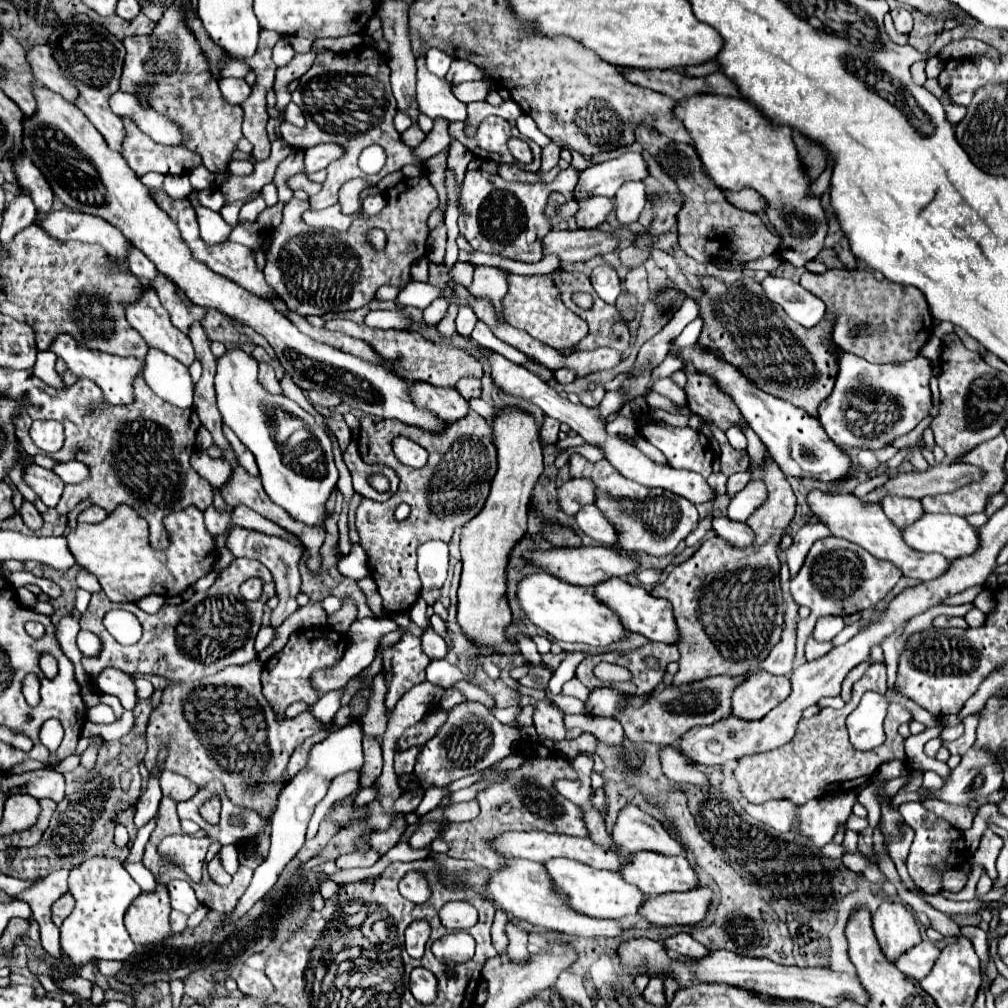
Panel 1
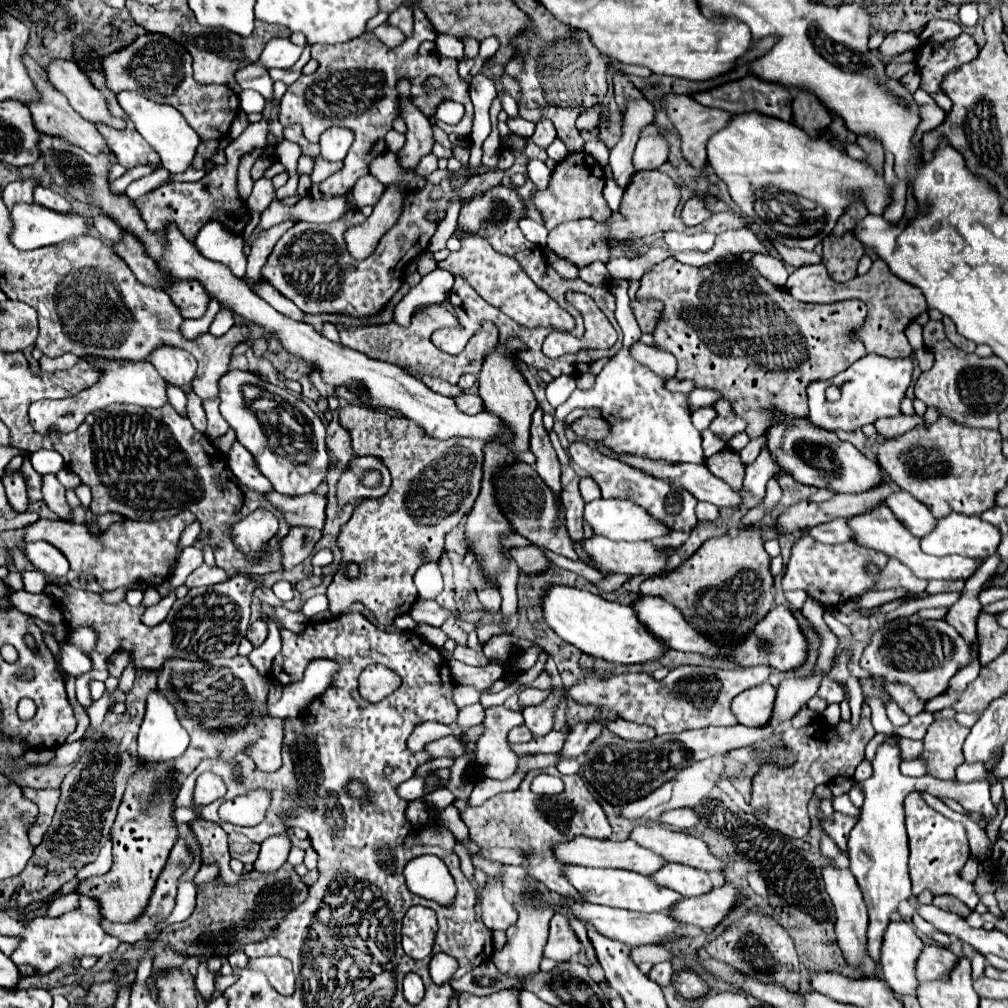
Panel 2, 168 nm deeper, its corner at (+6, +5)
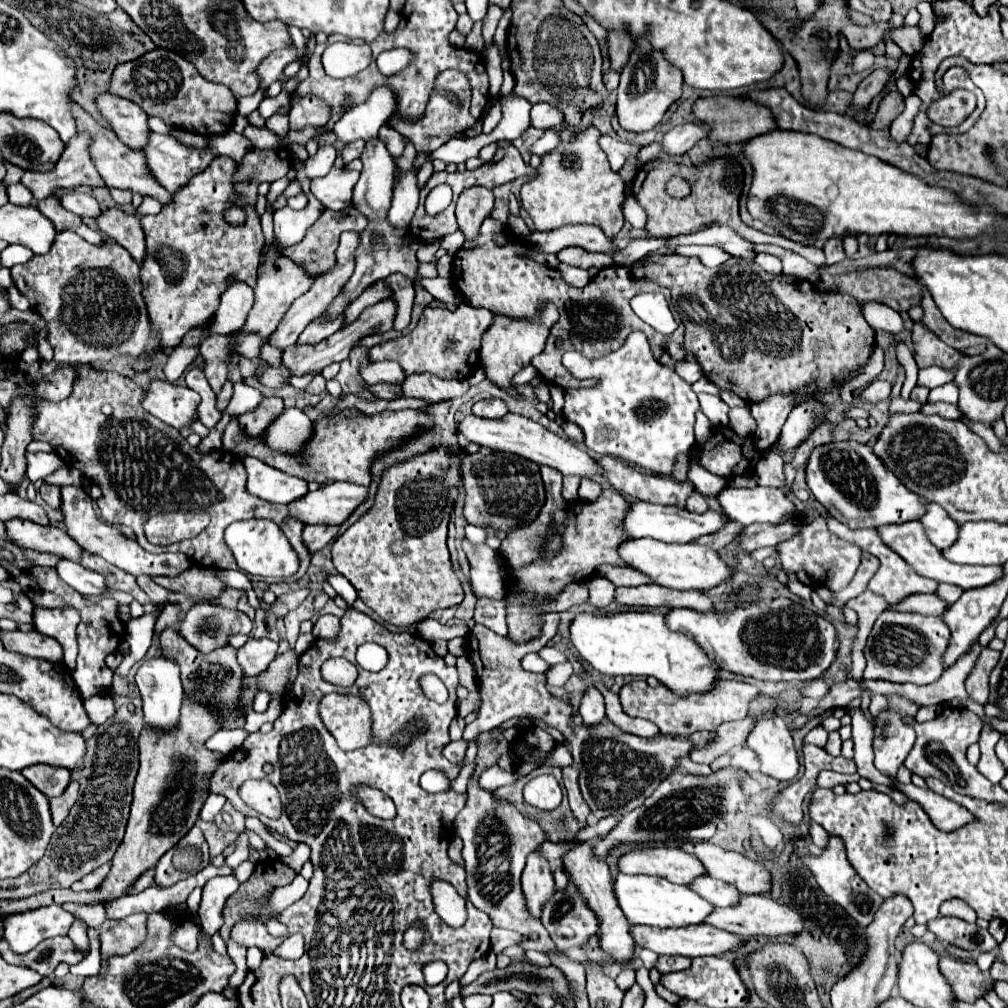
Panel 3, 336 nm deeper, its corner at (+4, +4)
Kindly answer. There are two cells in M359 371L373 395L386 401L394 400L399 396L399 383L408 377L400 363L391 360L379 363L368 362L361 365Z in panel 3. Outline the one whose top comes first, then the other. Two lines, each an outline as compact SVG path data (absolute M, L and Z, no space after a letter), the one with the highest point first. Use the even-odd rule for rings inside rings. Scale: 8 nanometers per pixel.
M391 360L379 363L368 362L361 365L359 371L368 386L377 385L378 383L399 384L408 377L400 363Z
M378 383L377 385L369 386L370 391L374 396L379 399L385 399L386 401L394 400L399 396L400 387L399 384L391 383Z

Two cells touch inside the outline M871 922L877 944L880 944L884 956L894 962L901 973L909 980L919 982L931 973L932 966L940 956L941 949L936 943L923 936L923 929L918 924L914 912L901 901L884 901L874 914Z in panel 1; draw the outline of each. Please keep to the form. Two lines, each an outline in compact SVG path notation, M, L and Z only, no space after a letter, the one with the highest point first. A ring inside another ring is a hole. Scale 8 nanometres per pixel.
M884 901L871 915L871 922L877 944L890 962L919 944L923 936L914 912L901 901Z
M922 936L919 944L896 958L894 966L909 980L919 982L931 973L932 966L940 956L940 952L941 949L936 947L936 943Z

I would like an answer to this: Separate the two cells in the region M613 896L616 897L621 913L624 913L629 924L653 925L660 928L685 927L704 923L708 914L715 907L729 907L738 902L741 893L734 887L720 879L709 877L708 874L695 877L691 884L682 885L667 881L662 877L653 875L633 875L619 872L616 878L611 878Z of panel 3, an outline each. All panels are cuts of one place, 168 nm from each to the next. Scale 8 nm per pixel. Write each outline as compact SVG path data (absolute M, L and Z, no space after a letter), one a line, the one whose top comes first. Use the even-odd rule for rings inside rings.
M619 872L616 878L611 878L613 896L616 897L618 907L621 913L624 913L629 924L653 925L660 928L685 927L687 925L696 925L704 923L708 914L715 906L702 899L694 891L691 891L687 885L672 883L662 877L653 875L633 875Z
M708 874L695 877L687 887L715 907L732 906L741 896L740 891L734 885L709 877Z

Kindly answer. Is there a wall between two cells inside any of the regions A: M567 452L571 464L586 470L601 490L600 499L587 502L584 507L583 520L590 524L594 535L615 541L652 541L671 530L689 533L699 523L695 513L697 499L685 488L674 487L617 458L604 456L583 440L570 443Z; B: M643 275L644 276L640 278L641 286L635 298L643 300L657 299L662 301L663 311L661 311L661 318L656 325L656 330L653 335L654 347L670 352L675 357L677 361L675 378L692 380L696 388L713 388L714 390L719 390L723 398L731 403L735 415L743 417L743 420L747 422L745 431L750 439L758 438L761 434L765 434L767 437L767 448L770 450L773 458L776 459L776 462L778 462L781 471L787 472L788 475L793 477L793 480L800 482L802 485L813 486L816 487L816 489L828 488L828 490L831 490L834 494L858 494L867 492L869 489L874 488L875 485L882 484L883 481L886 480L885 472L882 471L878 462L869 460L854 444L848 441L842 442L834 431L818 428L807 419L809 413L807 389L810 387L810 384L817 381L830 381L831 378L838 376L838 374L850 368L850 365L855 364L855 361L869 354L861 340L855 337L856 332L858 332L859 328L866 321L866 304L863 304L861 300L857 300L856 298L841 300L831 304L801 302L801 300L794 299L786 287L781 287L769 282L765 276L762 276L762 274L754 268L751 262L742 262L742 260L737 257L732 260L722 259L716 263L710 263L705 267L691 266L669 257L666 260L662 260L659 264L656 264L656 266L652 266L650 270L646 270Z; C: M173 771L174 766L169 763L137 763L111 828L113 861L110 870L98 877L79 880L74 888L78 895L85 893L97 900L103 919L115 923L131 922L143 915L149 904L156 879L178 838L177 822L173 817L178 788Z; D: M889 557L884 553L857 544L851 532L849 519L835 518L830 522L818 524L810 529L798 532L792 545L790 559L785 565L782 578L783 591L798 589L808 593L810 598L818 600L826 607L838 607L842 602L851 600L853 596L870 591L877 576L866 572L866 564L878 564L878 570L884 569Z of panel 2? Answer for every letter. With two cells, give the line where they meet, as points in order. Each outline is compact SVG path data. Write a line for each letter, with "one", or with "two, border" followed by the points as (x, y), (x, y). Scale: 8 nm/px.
A: two, border (600, 497), (631, 499), (661, 519), (671, 529)
B: two, border (806, 419), (781, 416), (765, 433)
C: one
D: two, border (798, 535), (806, 532), (819, 541), (831, 544), (854, 541)

